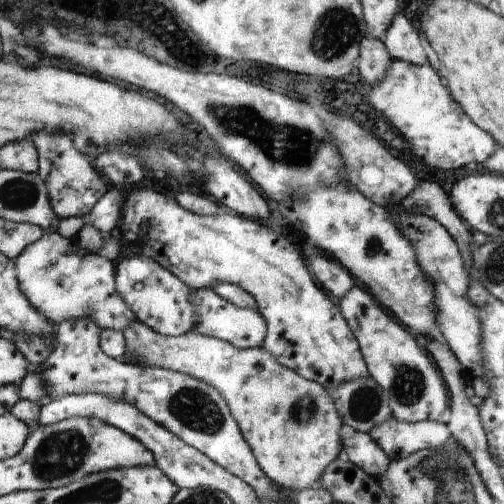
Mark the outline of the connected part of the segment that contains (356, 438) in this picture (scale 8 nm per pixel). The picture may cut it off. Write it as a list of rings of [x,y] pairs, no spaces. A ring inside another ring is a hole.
[[[355,431],[352,436],[344,439],[344,450],[354,465],[364,472],[380,479],[391,461],[368,433]]]

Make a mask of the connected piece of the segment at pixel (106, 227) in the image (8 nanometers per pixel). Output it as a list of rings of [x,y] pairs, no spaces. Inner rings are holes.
[[[111,190],[95,204],[92,212],[83,217],[84,225],[88,223],[98,229],[103,235],[108,236],[110,230],[118,224],[120,220],[120,208],[122,208],[124,198],[120,196],[118,190]]]

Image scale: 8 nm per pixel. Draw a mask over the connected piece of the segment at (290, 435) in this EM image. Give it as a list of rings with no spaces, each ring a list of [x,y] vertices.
[[[137,320],[122,332],[126,341],[126,356],[132,362],[186,373],[188,376],[207,382],[218,390],[229,404],[258,466],[272,482],[278,484],[283,492],[291,493],[296,489],[317,486],[326,468],[334,462],[334,458],[342,450],[338,430],[342,428],[343,420],[335,407],[335,402],[332,402],[333,398],[328,396],[324,386],[301,377],[296,371],[281,365],[263,346],[239,349],[228,341],[196,331],[177,337],[161,335]]]

